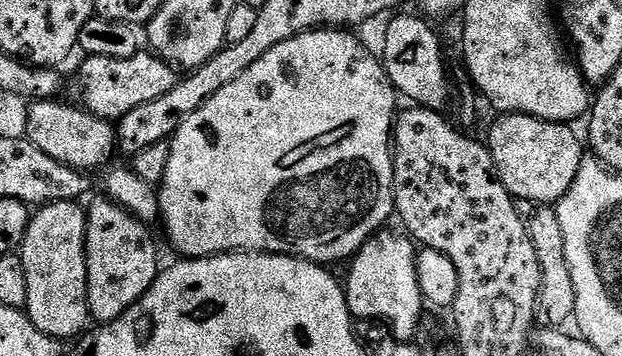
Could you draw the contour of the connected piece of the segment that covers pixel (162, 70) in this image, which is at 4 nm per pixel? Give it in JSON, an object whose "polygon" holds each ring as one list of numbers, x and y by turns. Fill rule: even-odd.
{"polygon":[[140,51,129,59,87,57,84,62,79,69,82,108,112,123,118,123,122,117,129,115,129,111,133,111,133,107,141,107,141,103,153,103,153,99,169,95,169,91,173,91,181,80,175,66,150,51]]}

